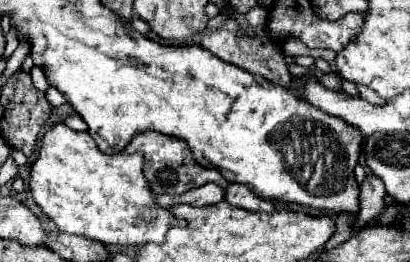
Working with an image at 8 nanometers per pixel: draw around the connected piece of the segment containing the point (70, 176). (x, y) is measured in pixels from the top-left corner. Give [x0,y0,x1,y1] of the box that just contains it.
[28,122,184,246]

